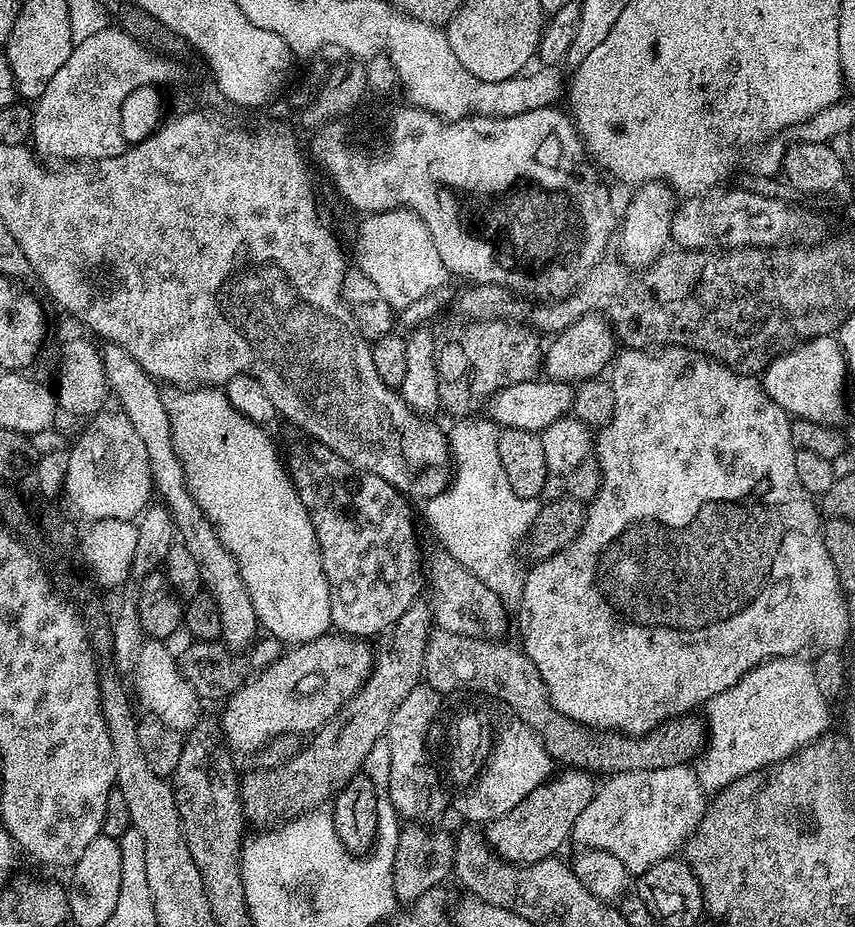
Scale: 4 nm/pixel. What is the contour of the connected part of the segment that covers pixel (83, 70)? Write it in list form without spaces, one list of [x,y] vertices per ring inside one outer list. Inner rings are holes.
[[[118,26],[111,27],[101,27],[94,34],[94,38],[86,38],[86,42],[76,44],[70,58],[62,62],[58,74],[50,78],[50,86],[46,86],[39,100],[35,101],[32,108],[30,144],[37,157],[49,156],[52,160],[60,160],[56,162],[83,162],[114,158],[122,154],[126,147],[123,130],[126,105],[137,89],[136,84],[144,84],[144,80],[168,80],[168,76],[172,76],[172,67],[177,65],[175,59],[165,58],[161,53],[153,52]]]

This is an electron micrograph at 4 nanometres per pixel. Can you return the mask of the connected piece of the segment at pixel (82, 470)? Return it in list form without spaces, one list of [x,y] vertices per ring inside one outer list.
[[[101,410],[87,421],[88,429],[77,438],[76,445],[71,445],[66,456],[63,495],[68,495],[69,502],[89,521],[132,520],[139,517],[154,496],[152,467],[142,438],[138,438],[123,411],[108,411]]]

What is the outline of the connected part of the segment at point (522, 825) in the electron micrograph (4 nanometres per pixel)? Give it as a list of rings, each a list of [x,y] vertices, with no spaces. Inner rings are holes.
[[[569,767],[560,771],[548,783],[530,790],[530,794],[526,794],[526,798],[522,798],[514,810],[506,810],[506,814],[483,825],[484,837],[497,856],[511,864],[533,864],[555,857],[559,853],[556,851],[564,843],[569,843],[574,822],[578,822],[578,814],[590,806],[598,784],[592,781],[595,780],[593,773],[585,772],[583,768]]]

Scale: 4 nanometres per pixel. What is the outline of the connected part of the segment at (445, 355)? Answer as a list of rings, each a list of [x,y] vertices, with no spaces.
[[[504,318],[504,326],[509,326],[509,328],[502,328],[502,326],[490,326],[490,320],[474,320],[465,323],[465,328],[460,328],[456,333],[453,334],[452,340],[448,340],[439,345],[438,351],[436,353],[436,365],[438,366],[438,390],[440,391],[440,402],[443,411],[448,411],[452,418],[468,418],[476,412],[485,407],[487,401],[491,400],[492,395],[498,390],[502,390],[506,386],[514,386],[518,382],[526,382],[527,380],[537,379],[538,373],[542,368],[542,343],[540,344],[541,337],[539,335],[533,334],[528,325],[520,322],[513,324],[513,321],[508,318]]]

